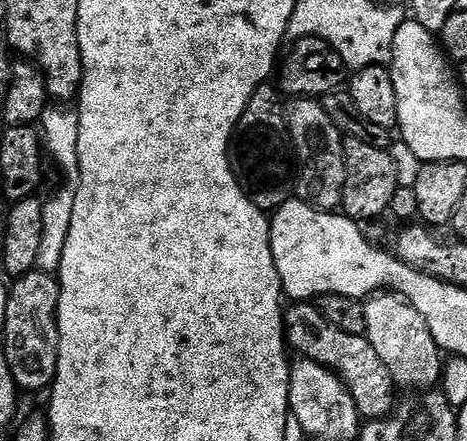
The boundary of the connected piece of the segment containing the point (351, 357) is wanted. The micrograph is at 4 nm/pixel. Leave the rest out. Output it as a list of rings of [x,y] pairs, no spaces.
[[[310,301],[291,302],[285,308],[284,322],[286,324],[287,344],[293,350],[295,347],[298,350],[297,354],[301,358],[310,359],[313,363],[318,363],[326,368],[327,371],[334,372],[341,379],[342,384],[352,393],[352,397],[358,406],[358,414],[363,420],[384,419],[394,410],[396,406],[396,398],[394,399],[394,391],[396,392],[395,381],[388,373],[388,368],[384,365],[384,361],[380,361],[380,356],[376,354],[376,349],[372,349],[372,345],[366,340],[365,335],[344,333],[344,329],[336,329],[336,325],[332,325],[332,321],[328,321],[328,317],[324,317],[321,310]]]

